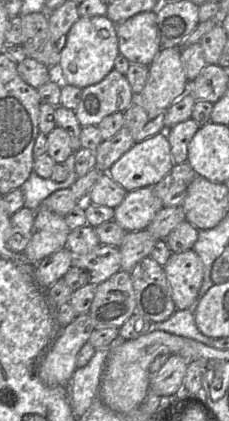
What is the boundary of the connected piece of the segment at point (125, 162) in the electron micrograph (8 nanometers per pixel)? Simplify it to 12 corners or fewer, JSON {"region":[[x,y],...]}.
{"region":[[166,132],[136,142],[108,174],[129,192],[174,164]]}

